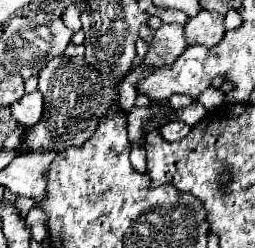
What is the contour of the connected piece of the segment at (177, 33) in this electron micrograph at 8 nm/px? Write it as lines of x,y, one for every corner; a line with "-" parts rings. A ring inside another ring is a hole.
180,23
162,25
160,29
154,31
148,55
140,61
138,67
144,71
146,69
156,71
158,67
172,67
174,59
178,59
186,51
186,47
188,43
184,35
184,25

